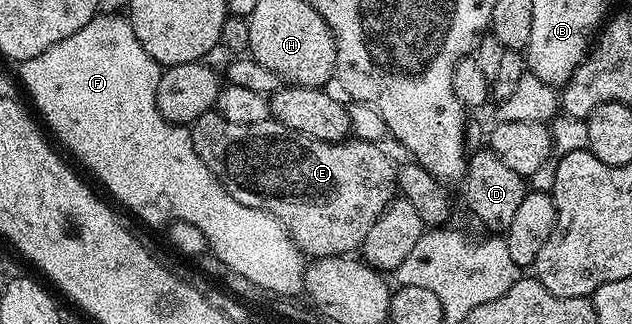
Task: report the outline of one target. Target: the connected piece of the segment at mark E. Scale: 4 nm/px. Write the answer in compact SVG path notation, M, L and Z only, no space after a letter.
M216 109L196 118L191 124L191 133L199 160L211 168L225 191L239 200L239 204L265 210L272 218L278 218L289 231L293 243L313 260L349 256L360 251L367 232L371 232L371 224L379 220L398 193L395 165L373 142L324 142L272 120L259 124L231 124Z

